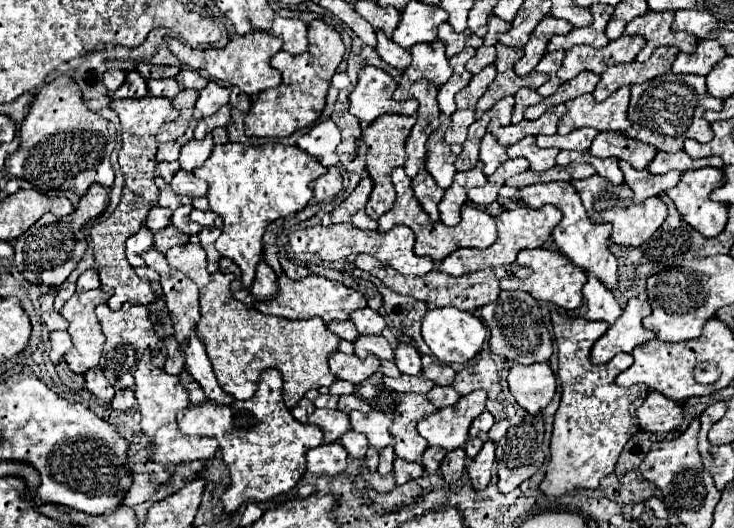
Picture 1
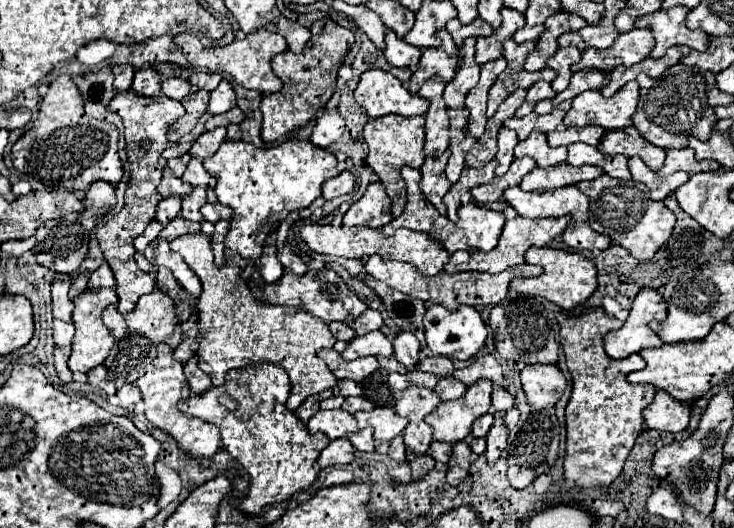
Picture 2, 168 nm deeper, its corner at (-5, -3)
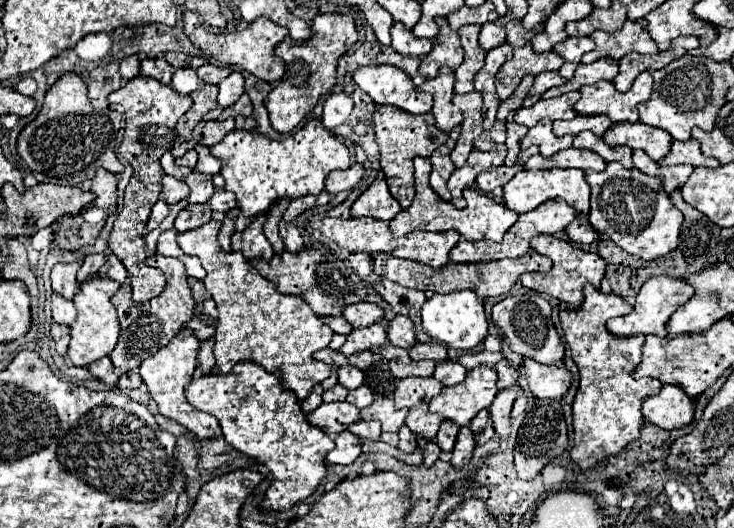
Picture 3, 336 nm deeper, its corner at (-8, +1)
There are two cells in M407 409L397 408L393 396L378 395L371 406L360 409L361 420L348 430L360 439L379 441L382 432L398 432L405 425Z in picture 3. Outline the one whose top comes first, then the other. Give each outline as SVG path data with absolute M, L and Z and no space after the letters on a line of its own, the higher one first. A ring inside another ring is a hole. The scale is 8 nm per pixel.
M378 395L371 406L360 409L361 419L378 420L382 424L382 432L398 432L405 425L407 409L397 408L393 396Z
M361 419L349 426L348 430L360 439L366 438L368 441L379 441L382 433L382 424L378 420L365 421Z

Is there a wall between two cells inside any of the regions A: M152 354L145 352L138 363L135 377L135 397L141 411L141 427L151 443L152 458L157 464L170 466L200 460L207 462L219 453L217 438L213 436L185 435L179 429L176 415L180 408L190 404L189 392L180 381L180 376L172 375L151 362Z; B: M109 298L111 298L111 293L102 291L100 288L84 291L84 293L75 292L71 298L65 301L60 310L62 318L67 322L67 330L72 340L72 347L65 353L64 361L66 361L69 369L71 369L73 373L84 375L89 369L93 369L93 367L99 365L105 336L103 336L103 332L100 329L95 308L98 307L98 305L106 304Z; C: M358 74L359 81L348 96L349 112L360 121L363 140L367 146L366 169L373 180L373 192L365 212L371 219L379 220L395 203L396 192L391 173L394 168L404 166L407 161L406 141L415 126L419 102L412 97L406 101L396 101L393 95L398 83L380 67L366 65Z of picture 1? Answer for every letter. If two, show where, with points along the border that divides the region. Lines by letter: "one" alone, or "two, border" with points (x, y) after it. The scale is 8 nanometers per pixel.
A: one
B: one
C: two, border (415, 116), (397, 112), (380, 114), (362, 129)

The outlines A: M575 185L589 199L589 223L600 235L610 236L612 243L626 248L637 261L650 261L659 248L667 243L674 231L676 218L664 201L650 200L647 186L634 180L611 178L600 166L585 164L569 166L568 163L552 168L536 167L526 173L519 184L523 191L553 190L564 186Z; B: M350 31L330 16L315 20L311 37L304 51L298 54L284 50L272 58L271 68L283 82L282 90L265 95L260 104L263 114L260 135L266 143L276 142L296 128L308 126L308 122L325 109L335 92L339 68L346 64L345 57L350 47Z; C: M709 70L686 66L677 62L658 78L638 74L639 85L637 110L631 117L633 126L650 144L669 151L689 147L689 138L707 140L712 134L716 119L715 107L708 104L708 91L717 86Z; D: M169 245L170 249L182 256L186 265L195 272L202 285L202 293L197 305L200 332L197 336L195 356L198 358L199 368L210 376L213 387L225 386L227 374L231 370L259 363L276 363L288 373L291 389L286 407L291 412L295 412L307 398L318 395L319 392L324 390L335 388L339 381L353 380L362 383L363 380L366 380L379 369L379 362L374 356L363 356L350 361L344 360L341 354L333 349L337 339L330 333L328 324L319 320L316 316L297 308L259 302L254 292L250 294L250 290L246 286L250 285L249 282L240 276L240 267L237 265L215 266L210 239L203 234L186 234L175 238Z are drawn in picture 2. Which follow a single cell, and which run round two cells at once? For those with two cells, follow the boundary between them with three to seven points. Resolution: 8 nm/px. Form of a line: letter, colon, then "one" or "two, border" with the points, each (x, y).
A: two, border (604, 174), (601, 173), (592, 179), (580, 180), (575, 185)
B: one
C: one
D: two, border (332, 349), (320, 349), (317, 355), (338, 381)

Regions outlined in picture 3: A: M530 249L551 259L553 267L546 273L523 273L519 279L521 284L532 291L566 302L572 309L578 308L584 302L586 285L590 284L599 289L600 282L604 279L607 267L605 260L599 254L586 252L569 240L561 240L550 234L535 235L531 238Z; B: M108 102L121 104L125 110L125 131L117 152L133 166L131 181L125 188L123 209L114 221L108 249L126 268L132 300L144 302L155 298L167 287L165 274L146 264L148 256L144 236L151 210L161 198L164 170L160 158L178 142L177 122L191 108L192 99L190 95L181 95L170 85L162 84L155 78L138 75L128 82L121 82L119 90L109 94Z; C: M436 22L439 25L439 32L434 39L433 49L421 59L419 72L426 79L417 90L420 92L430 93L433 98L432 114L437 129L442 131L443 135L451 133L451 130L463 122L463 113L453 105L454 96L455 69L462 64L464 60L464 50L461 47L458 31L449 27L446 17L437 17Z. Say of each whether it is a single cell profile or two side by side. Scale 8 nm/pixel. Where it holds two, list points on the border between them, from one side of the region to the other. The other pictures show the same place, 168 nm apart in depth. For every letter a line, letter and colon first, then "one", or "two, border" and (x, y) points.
A: one
B: one
C: two, border (454, 70), (443, 66), (437, 75), (426, 79)

